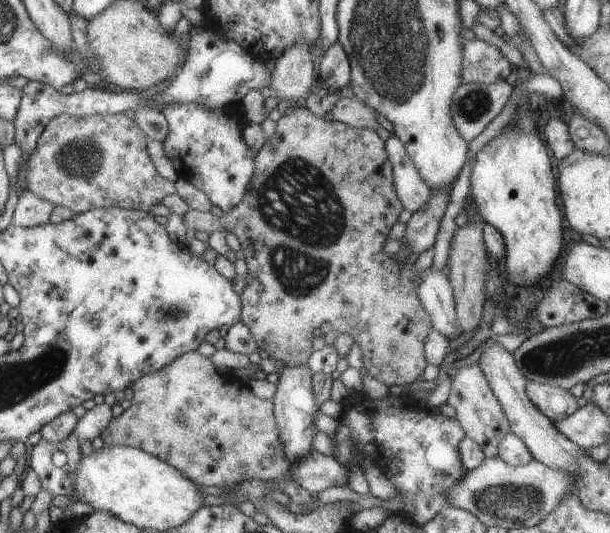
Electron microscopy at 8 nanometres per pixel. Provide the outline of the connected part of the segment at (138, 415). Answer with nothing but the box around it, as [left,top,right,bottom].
[100,351,314,505]

